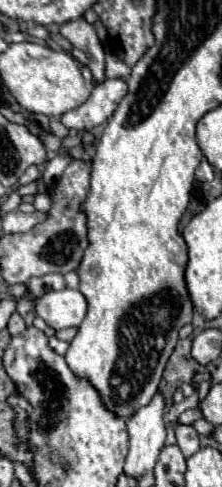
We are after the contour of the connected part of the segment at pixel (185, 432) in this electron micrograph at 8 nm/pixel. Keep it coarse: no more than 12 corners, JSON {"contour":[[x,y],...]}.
{"contour":[[177,425],[177,445],[185,457],[199,451],[199,433]]}

